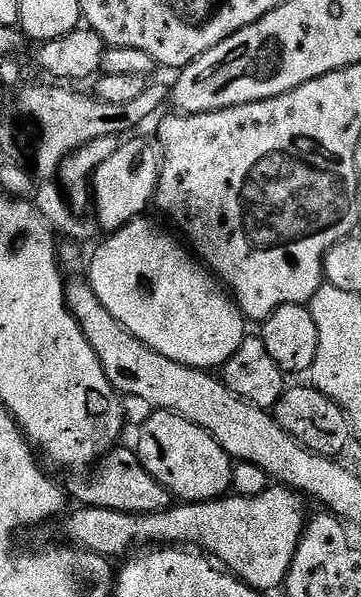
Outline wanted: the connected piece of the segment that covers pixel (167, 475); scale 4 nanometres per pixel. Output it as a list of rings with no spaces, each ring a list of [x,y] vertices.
[[[154,412],[151,415],[138,434],[136,453],[144,468],[152,472],[156,480],[160,480],[164,489],[182,504],[210,502],[214,498],[229,495],[234,480],[235,463],[224,452],[224,448],[216,444],[214,437],[204,432],[204,428],[175,414]]]

